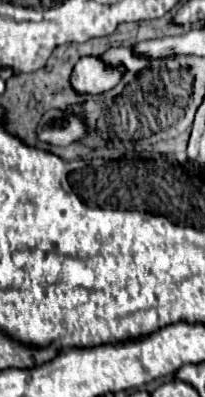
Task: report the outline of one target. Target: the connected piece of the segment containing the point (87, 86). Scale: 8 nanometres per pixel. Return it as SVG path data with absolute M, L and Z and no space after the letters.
M85 56L81 58L75 68L73 68L73 82L75 82L75 92L77 94L105 94L111 88L115 88L123 74L125 74L125 66L111 66L107 62L103 62L103 58L99 56Z

